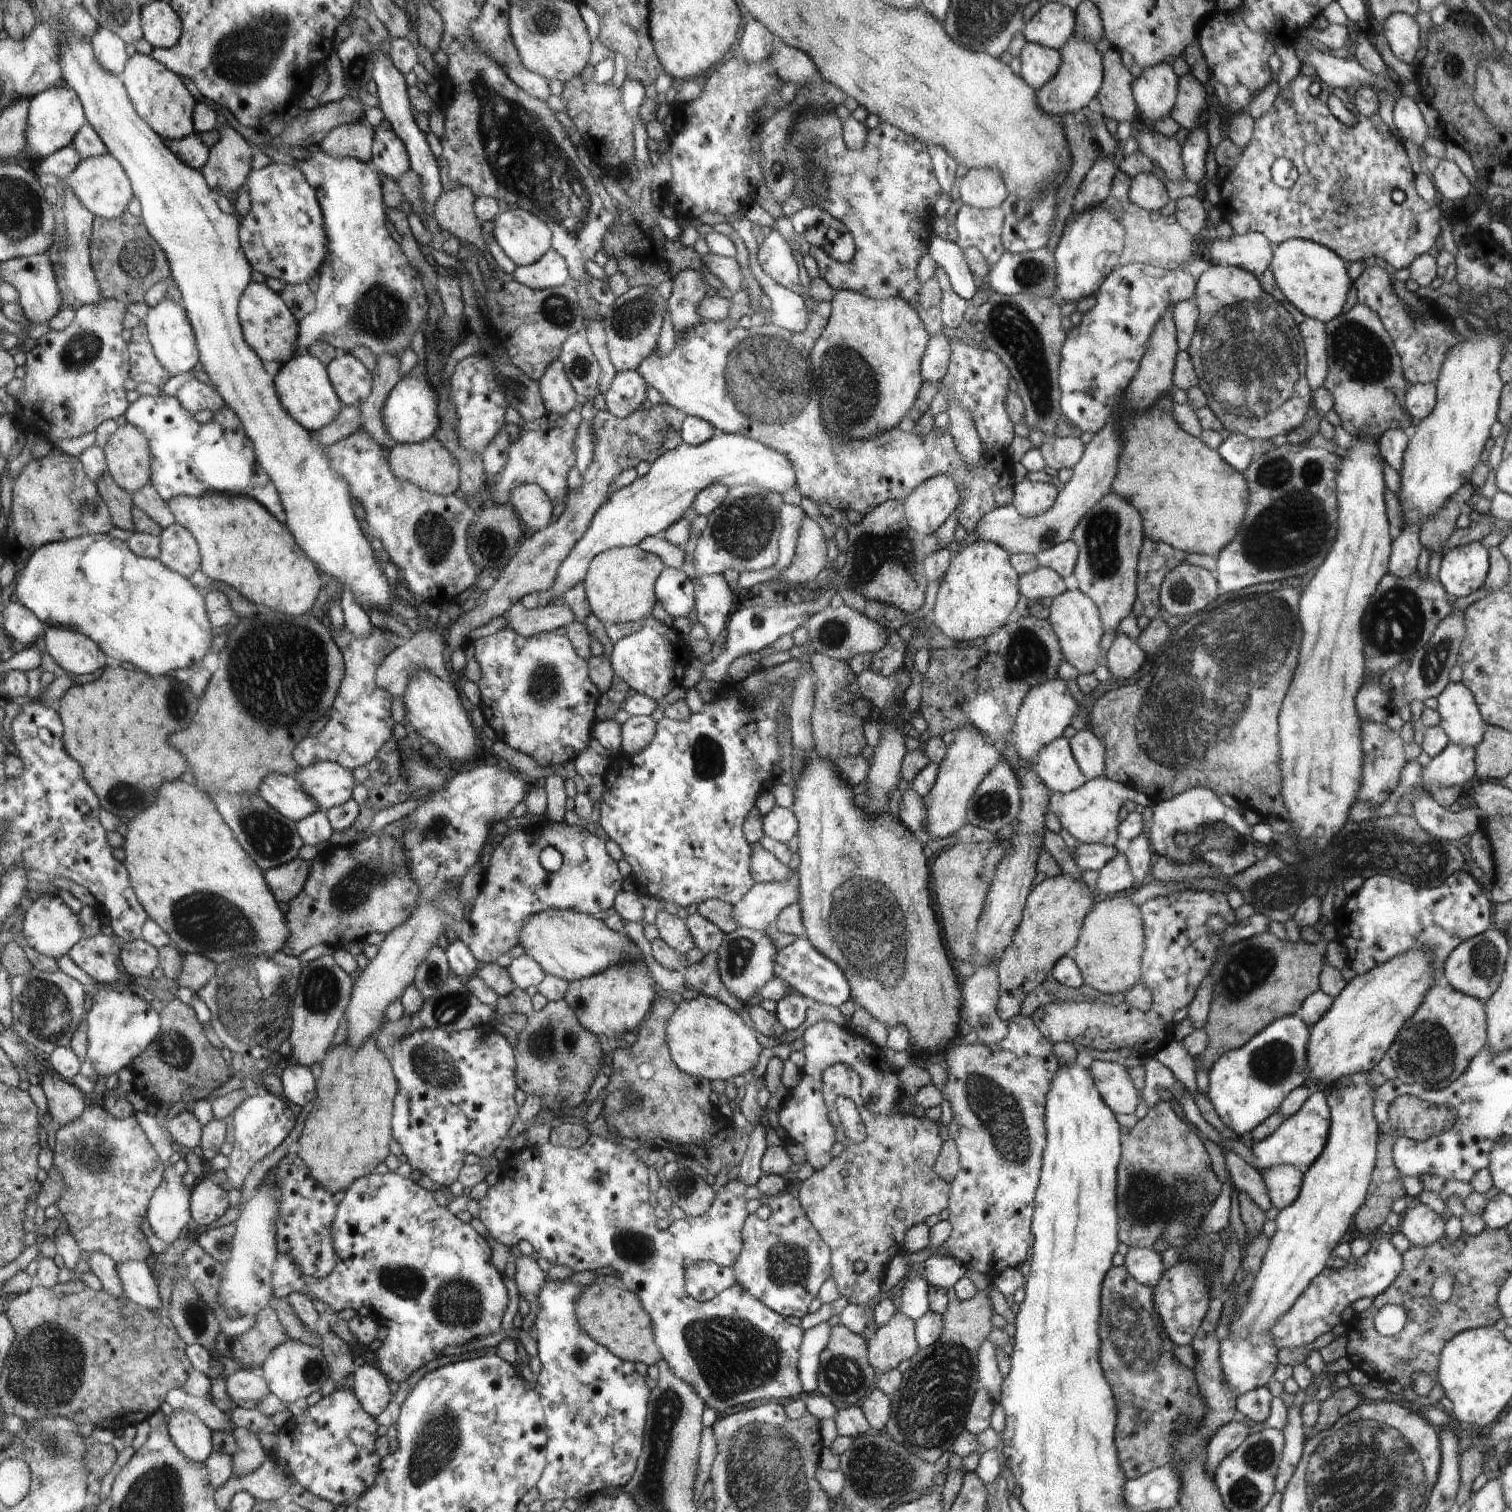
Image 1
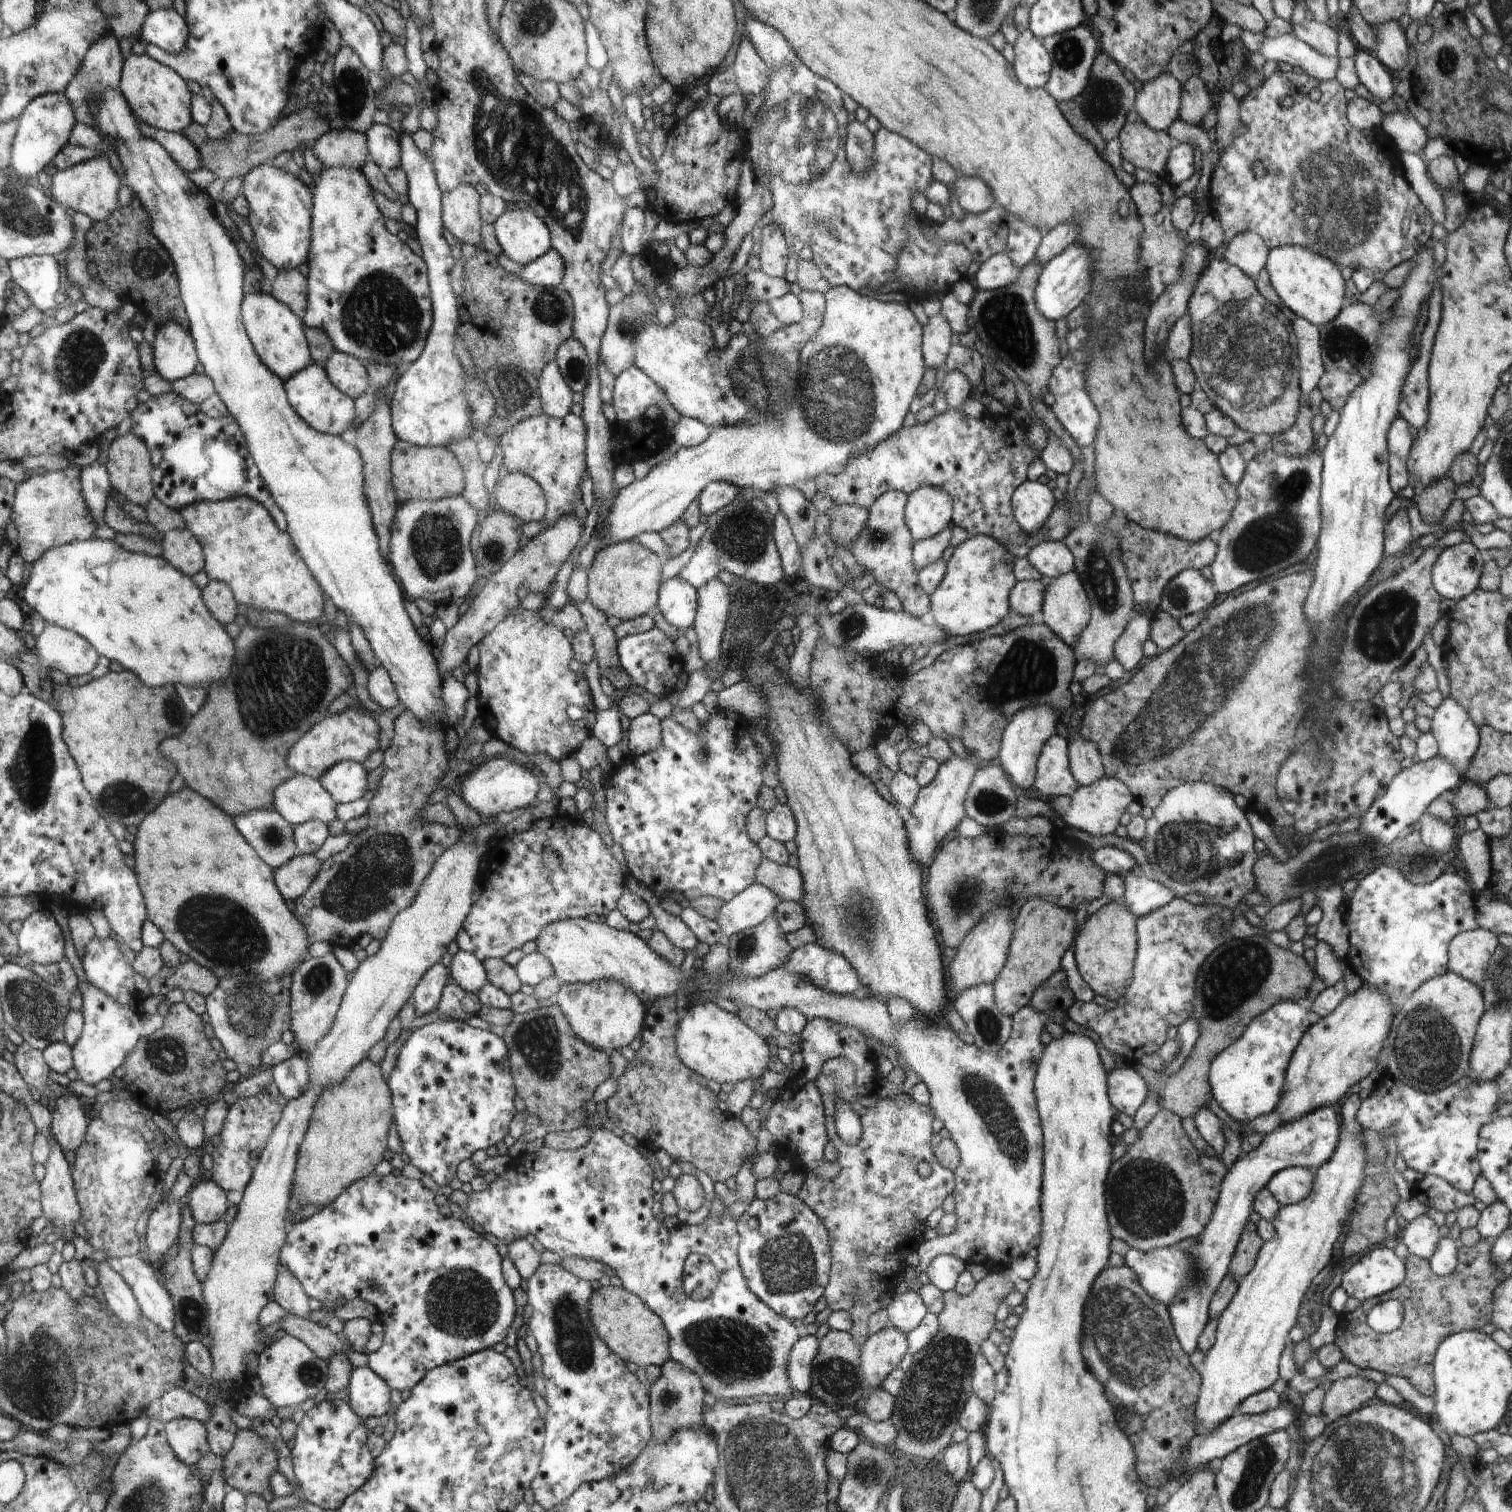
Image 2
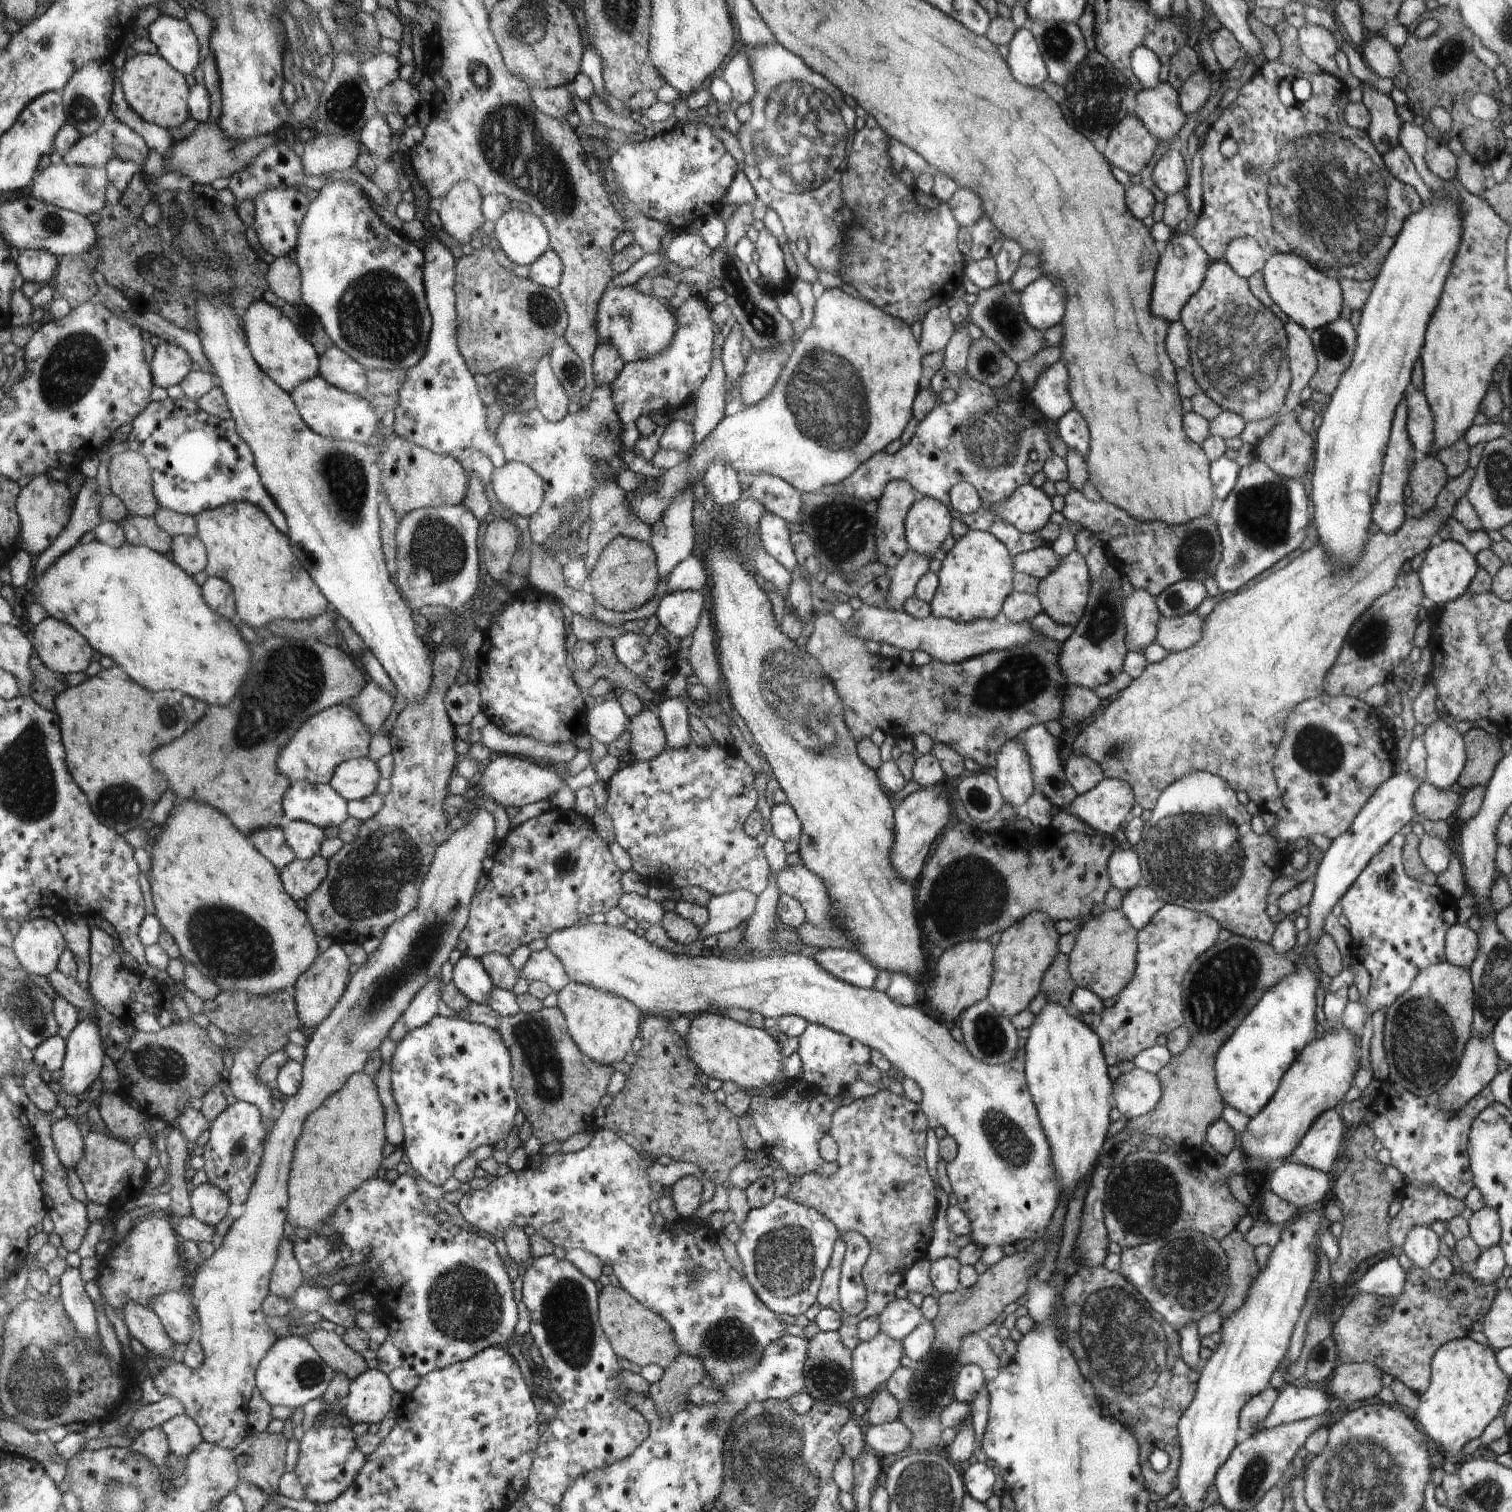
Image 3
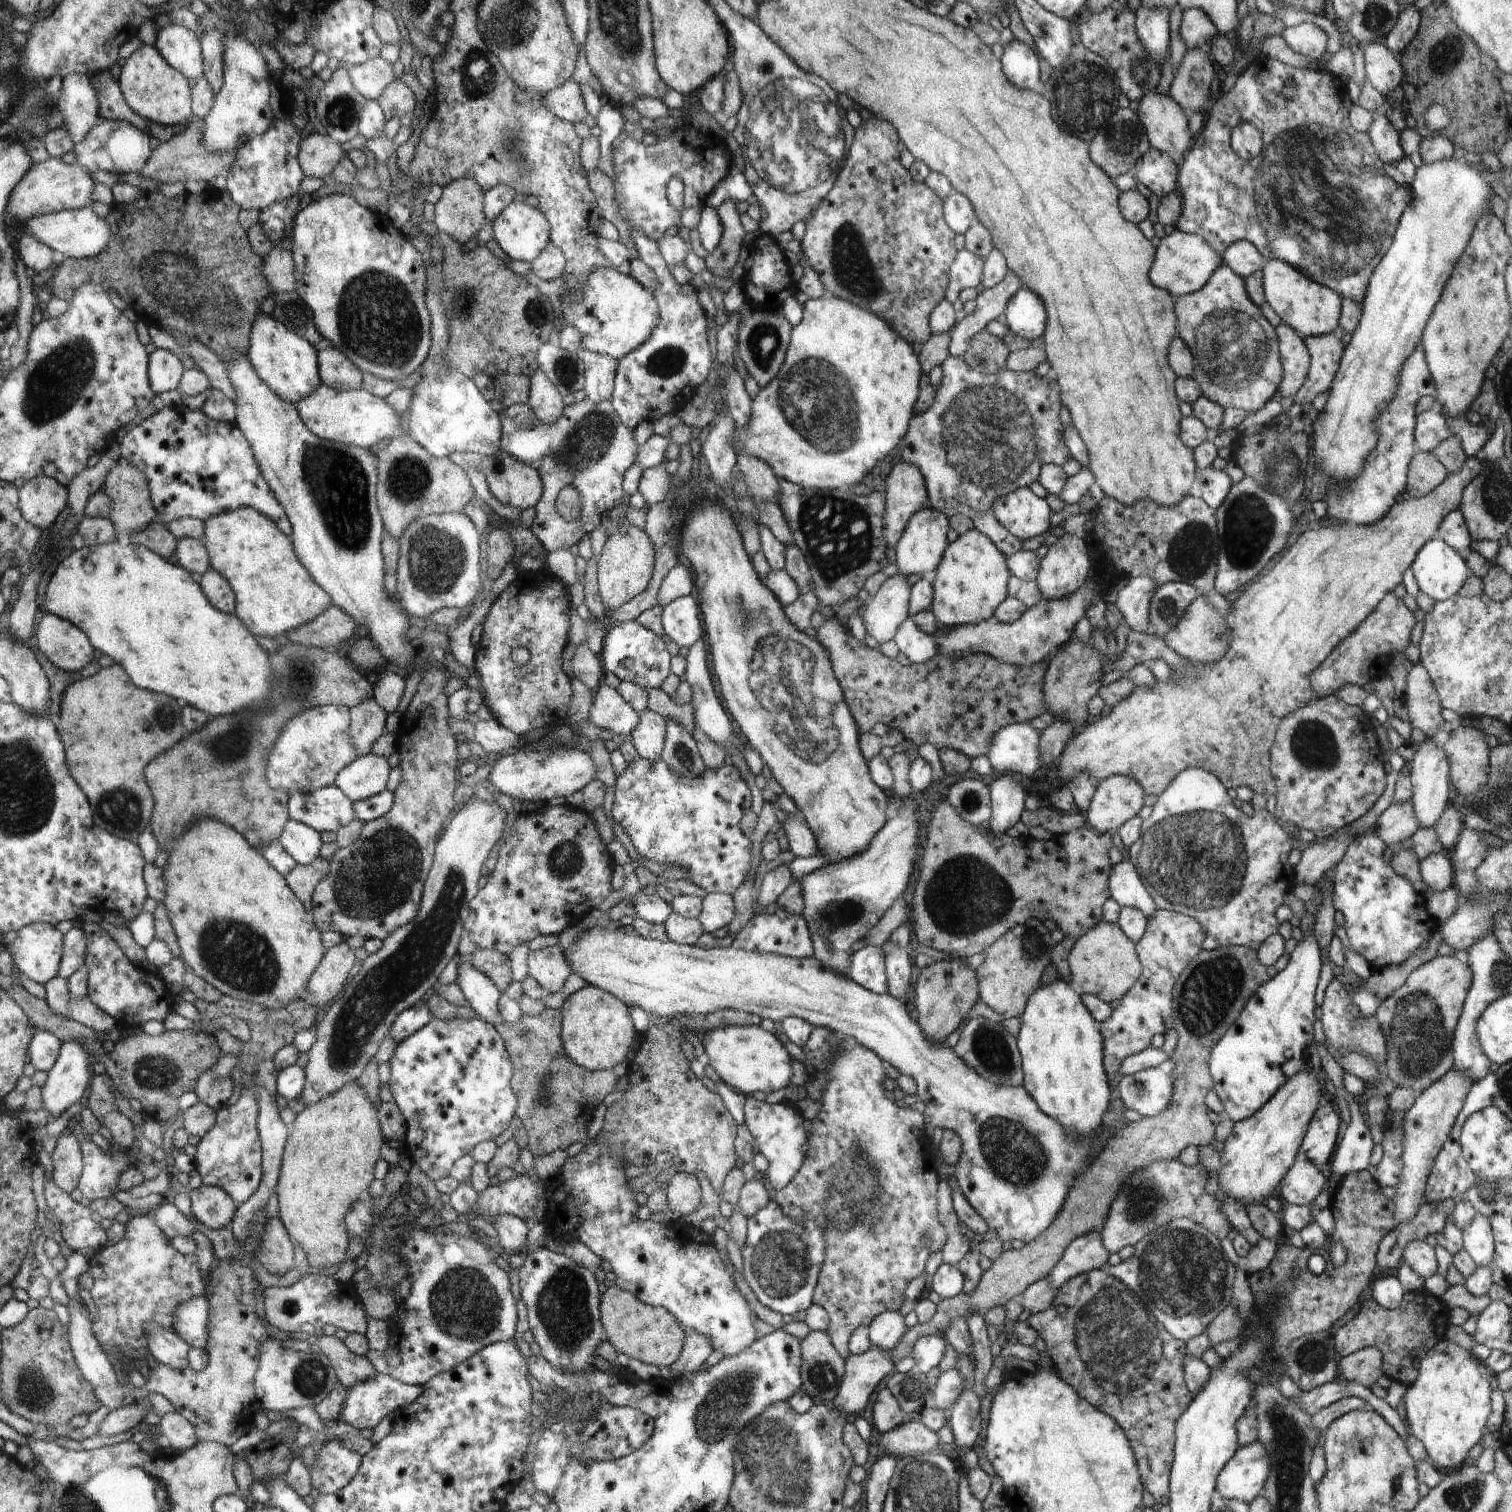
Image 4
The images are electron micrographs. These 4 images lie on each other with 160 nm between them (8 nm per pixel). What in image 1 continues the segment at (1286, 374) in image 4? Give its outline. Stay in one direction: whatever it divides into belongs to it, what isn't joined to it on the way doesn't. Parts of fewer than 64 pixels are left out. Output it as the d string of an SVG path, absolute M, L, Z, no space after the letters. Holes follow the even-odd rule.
M1307 317L1299 325L1305 344L1305 377L1313 392L1323 387L1328 374L1325 324Z

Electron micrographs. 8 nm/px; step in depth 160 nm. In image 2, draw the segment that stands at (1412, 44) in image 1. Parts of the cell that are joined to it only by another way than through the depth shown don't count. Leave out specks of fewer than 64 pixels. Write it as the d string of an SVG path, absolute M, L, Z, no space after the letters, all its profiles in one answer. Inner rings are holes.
M1396 20L1375 28L1376 48L1372 52L1376 60L1392 71L1400 71L1408 62L1408 40L1404 28Z

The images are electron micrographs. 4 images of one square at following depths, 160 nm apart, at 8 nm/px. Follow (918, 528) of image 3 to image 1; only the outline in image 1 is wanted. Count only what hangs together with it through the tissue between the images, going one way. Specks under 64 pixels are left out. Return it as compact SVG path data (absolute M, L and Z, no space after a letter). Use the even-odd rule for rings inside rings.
M939 475L922 483L904 504L909 527L924 537L934 534L960 507L960 490L950 476Z

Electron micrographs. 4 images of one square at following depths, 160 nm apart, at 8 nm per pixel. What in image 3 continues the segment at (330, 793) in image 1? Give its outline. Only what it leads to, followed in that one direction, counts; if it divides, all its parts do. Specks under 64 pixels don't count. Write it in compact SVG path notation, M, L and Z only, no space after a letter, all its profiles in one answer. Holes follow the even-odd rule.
M356 758L343 763L333 777L332 786L346 801L368 799L374 795L380 774L370 758Z

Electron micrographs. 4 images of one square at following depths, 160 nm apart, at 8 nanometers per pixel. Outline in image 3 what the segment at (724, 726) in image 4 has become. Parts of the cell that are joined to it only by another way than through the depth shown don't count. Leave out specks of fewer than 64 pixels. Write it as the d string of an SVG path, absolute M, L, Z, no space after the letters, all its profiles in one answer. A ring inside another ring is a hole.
M704 611L697 631L693 633L694 640L690 646L688 660L694 672L693 679L700 679L701 685L710 690L710 700L706 700L705 704L718 702L714 696L718 694L720 668L718 668L719 660L716 660L716 650L714 650L714 632L715 630L712 630L710 626L710 616Z

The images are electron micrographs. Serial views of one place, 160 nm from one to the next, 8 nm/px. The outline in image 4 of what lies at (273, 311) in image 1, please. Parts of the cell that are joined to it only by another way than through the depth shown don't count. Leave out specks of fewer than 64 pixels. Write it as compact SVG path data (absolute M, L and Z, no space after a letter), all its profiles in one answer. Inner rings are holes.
M258 316L250 351L246 354L262 381L284 401L298 405L321 383L318 351L271 316Z

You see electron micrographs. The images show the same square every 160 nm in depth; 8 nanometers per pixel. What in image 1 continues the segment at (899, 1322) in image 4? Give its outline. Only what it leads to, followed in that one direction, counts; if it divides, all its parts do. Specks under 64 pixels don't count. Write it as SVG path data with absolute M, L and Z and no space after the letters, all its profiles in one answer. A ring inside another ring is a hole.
M911 1266L907 1271L906 1285L901 1290L898 1310L915 1323L929 1310L928 1282L921 1268Z

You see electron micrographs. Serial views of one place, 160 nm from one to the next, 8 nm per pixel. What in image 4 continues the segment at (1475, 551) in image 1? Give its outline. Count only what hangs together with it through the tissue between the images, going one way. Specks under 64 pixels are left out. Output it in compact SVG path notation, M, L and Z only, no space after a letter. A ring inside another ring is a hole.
M1431 539L1418 550L1416 558L1412 562L1412 570L1420 588L1420 593L1426 594L1435 601L1444 601L1450 596L1455 596L1470 576L1464 554L1456 552L1454 548L1448 546L1441 539Z

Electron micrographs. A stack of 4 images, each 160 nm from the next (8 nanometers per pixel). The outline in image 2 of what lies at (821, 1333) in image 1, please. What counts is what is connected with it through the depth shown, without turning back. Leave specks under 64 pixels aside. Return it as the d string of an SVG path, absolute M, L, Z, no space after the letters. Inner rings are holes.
M804 1334L797 1344L794 1344L793 1351L788 1356L788 1380L792 1386L792 1394L809 1394L809 1389L813 1387L813 1361L818 1355L818 1348L821 1347L820 1341L815 1335Z

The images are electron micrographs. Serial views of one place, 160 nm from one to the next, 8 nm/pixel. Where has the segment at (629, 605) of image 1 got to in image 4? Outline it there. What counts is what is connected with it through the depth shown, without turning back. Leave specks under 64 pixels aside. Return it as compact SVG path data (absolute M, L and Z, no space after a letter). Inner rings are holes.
M629 523L621 524L618 534L608 535L597 560L597 588L606 610L622 607L622 604L630 603L630 600L646 591L656 565L657 549L654 548L645 528L638 529Z

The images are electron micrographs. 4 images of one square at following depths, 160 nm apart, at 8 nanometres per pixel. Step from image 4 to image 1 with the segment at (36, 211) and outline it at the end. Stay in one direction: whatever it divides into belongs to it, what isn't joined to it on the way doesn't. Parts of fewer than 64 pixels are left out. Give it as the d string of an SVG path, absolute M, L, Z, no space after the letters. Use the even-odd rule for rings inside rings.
M111 153L105 156L84 159L78 169L62 181L60 186L63 193L68 192L68 188L74 188L76 194L82 198L86 208L92 212L96 218L106 218L114 220L121 218L128 211L128 206L136 197L132 181L120 161Z

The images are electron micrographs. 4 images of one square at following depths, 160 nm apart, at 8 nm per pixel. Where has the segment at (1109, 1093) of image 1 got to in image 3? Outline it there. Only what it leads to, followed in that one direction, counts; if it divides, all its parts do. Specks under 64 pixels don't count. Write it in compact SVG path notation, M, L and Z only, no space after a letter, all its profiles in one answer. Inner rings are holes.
M1136 1068L1114 1082L1114 1102L1127 1120L1152 1112L1161 1102L1162 1084L1156 1074Z

